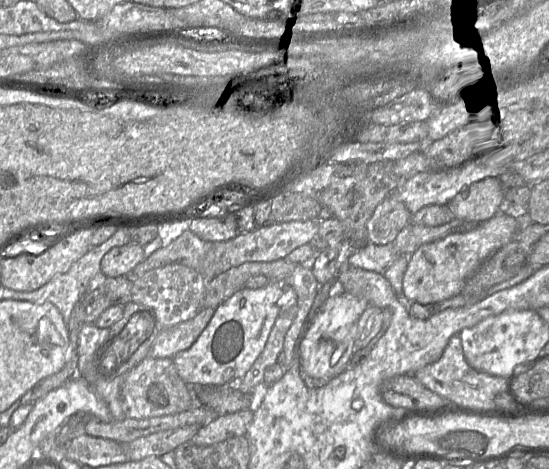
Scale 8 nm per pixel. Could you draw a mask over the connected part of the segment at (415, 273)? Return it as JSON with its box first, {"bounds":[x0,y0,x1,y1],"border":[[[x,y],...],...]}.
{"bounds":[403,213,531,306],"border":[[[498,213],[466,233],[448,235],[420,246],[410,257],[403,277],[403,294],[412,303],[433,306],[458,295],[466,281],[492,254],[508,244],[521,228],[531,224],[528,215],[514,218]]]}

